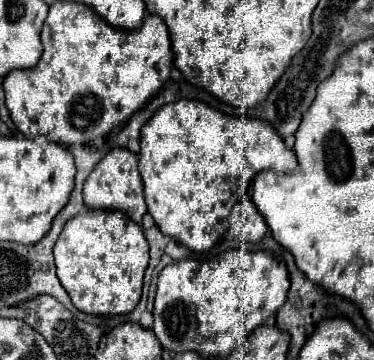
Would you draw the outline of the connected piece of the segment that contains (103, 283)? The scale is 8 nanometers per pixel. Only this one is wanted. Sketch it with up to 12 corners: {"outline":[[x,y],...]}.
{"outline":[[88,210],[54,244],[76,310],[128,314],[148,242],[122,212]]}

